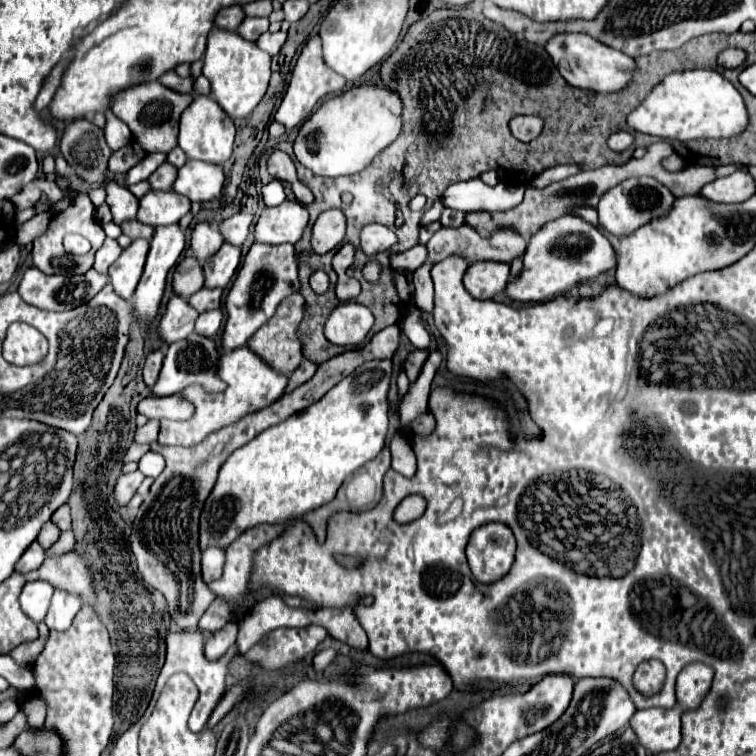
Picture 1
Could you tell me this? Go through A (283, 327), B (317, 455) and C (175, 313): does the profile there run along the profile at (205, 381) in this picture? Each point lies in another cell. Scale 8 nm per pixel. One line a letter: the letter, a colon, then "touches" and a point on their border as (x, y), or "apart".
A: apart
B: apart
C: touches (181, 339)

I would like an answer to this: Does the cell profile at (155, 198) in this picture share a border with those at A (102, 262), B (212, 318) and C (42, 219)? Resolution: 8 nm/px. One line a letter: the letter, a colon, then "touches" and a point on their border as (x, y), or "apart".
A: apart
B: apart
C: apart

